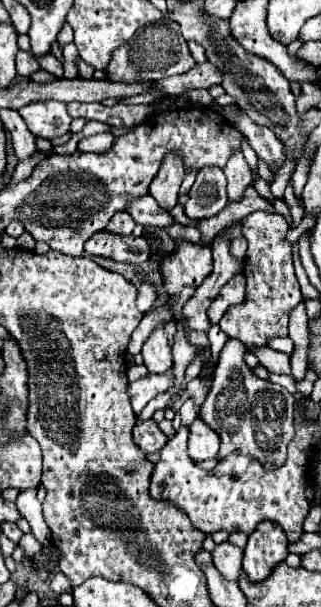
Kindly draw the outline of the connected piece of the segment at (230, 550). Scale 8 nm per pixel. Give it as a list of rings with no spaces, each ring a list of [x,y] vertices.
[[[221,543],[215,547],[213,555],[213,563],[217,567],[217,571],[223,575],[223,579],[227,581],[237,581],[241,575],[241,561],[243,561],[243,551],[231,543]]]

